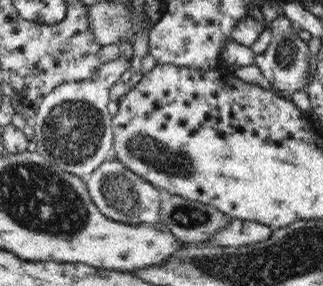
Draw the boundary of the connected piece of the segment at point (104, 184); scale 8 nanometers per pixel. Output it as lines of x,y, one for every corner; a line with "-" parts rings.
112,155
106,158
90,175
84,178
91,200
100,213
106,217
125,223
126,225
154,225
161,221
160,203
165,193
151,183
144,181
130,169
126,168
120,160

